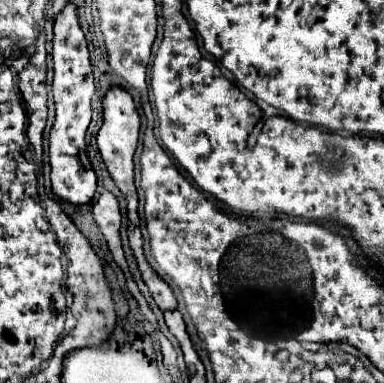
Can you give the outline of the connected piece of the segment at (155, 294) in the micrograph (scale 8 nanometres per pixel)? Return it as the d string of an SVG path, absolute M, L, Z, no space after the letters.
M137 263L139 265L139 271L141 271L141 277L145 281L145 285L149 287L151 291L151 297L153 301L157 303L157 307L165 313L165 311L175 311L177 309L177 301L169 289L169 285L149 267L149 263Z

